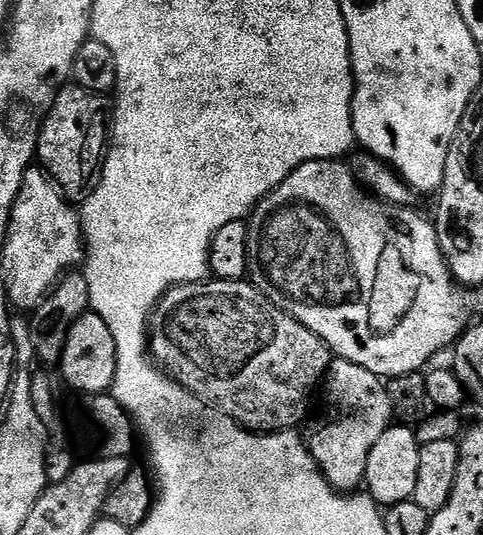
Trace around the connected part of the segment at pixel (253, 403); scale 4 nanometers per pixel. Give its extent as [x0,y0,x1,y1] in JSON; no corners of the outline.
[148,279,332,432]

